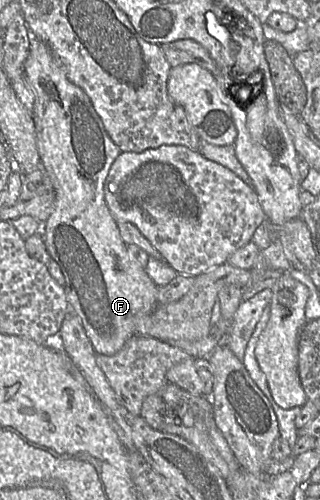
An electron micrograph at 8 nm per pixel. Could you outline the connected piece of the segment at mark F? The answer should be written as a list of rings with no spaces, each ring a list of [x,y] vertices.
[[[37,38],[31,41],[24,73],[35,96],[32,114],[41,167],[49,176],[56,194],[54,211],[42,224],[39,233],[43,236],[49,256],[64,275],[64,291],[68,304],[79,317],[95,352],[111,356],[135,336],[138,322],[158,306],[157,286],[128,254],[127,245],[122,240],[117,222],[105,201],[106,178],[122,151],[108,135],[87,94],[69,81],[61,61]]]

